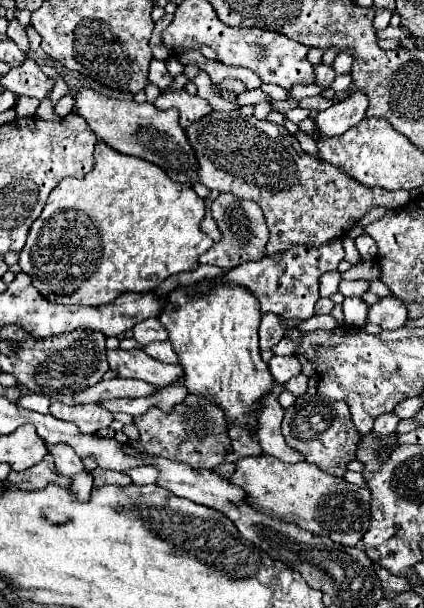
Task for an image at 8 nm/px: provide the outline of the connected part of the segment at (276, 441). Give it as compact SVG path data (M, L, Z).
M275 385L273 391L265 397L261 411L257 413L257 421L259 421L257 439L259 439L259 445L265 455L273 455L283 463L299 463L305 457L299 451L291 449L281 435L283 407L277 401L281 391L283 391L283 385Z

